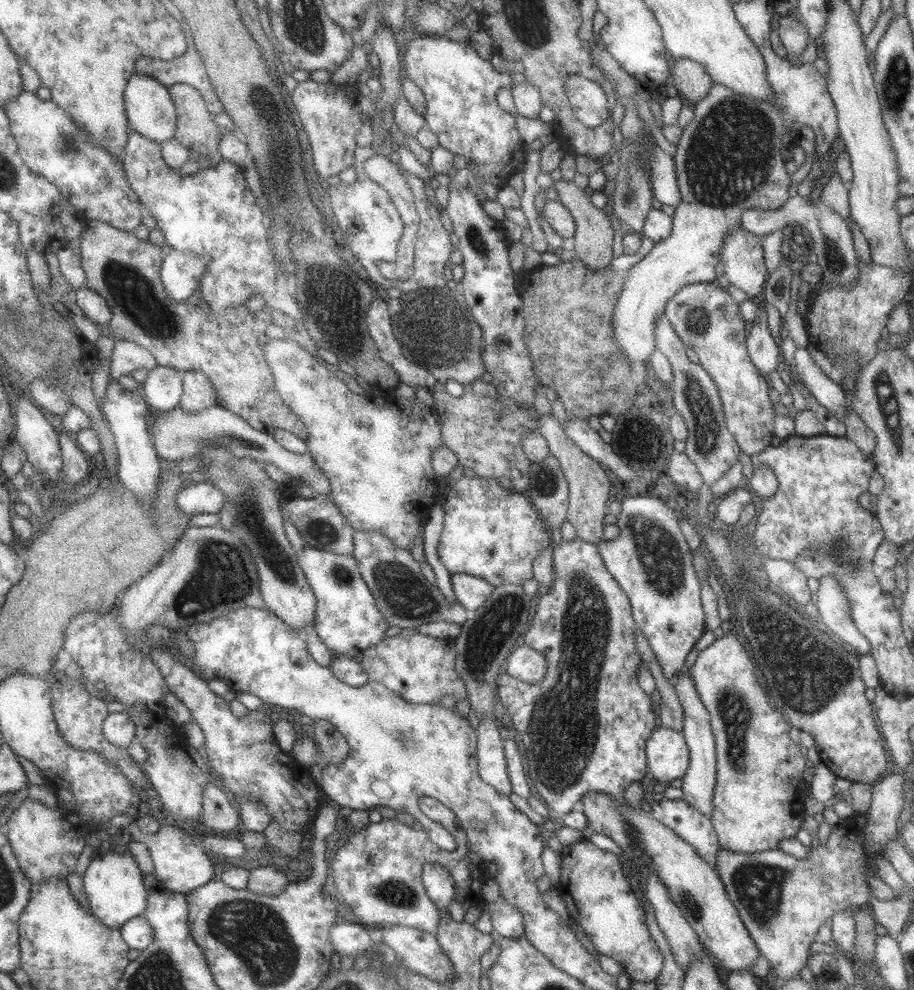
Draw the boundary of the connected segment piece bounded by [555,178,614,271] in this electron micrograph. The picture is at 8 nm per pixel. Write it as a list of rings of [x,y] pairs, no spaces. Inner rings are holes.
[[[560,178],[555,183],[557,199],[561,201],[575,217],[574,251],[578,259],[587,269],[599,271],[610,266],[614,257],[612,252],[614,230],[611,229],[610,214],[604,209],[595,208],[591,204],[590,196],[587,196],[581,188],[575,185],[573,180]]]

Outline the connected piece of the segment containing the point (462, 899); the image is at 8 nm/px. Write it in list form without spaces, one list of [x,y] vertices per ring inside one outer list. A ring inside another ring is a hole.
[[[422,797],[420,808],[431,819],[446,826],[455,835],[457,850],[447,850],[435,844],[425,829],[418,825],[403,824],[398,818],[382,819],[371,823],[363,830],[349,828],[347,843],[338,849],[332,864],[331,885],[343,900],[346,912],[354,913],[362,924],[368,927],[408,926],[425,932],[435,933],[442,920],[441,911],[428,895],[422,882],[425,864],[443,864],[456,881],[455,898],[449,912],[455,920],[463,922],[467,911],[480,903],[481,890],[487,879],[483,863],[475,863],[469,858],[467,830],[445,804],[439,800]]]

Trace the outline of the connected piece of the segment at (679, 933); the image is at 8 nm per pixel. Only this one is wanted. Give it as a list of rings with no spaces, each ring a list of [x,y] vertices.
[[[649,872],[647,876],[644,897],[653,907],[655,920],[661,931],[665,933],[665,939],[671,947],[671,953],[673,953],[675,961],[684,971],[687,971],[691,961],[703,949],[697,933],[687,924],[687,921],[677,909],[677,905],[671,901],[669,891],[652,872]]]

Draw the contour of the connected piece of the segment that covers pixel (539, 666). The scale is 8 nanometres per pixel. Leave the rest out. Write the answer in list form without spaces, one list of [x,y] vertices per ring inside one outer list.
[[[524,644],[509,656],[504,671],[523,682],[539,684],[547,676],[549,661],[542,652]]]

